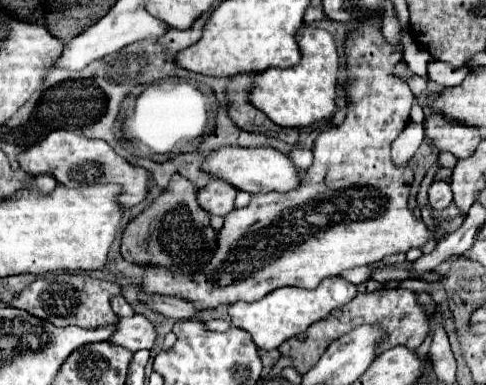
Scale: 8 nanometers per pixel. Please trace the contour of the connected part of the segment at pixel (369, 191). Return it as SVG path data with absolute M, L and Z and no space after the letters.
M363 22L345 40L345 54L347 54L347 68L349 68L349 72L347 72L347 78L349 78L347 80L347 94L349 94L347 118L343 120L343 124L339 124L339 126L335 126L331 130L325 130L325 132L321 132L317 136L317 140L313 144L315 160L313 160L311 168L305 170L305 182L301 182L301 186L297 190L291 190L291 192L255 194L247 208L241 208L241 210L235 208L229 216L225 216L225 224L219 230L217 250L215 250L215 254L211 258L211 264L203 272L197 272L193 276L191 274L169 274L169 270L147 266L147 274L143 278L143 290L153 292L153 294L163 294L163 296L181 296L185 300L191 300L195 306L205 306L205 308L209 308L209 306L215 308L219 304L233 304L233 302L239 302L239 300L255 302L257 298L263 298L265 294L269 294L269 292L273 292L275 288L281 288L281 286L299 286L299 288L315 290L321 280L325 280L329 276L339 276L347 268L357 268L357 266L365 266L365 264L377 264L389 254L401 254L401 252L405 254L411 248L423 248L431 238L435 238L435 240L441 238L441 234L437 232L437 224L435 224L435 230L431 230L429 224L423 218L413 216L413 212L409 210L409 196L411 196L411 190L415 186L415 162L409 160L407 164L397 166L391 160L391 144L403 132L403 128L409 124L409 110L411 110L411 100L413 100L413 94L411 94L407 82L393 74L395 64L401 60L401 50L397 46L391 46L391 44L385 42L385 38L381 36L381 26L377 26L375 22Z

